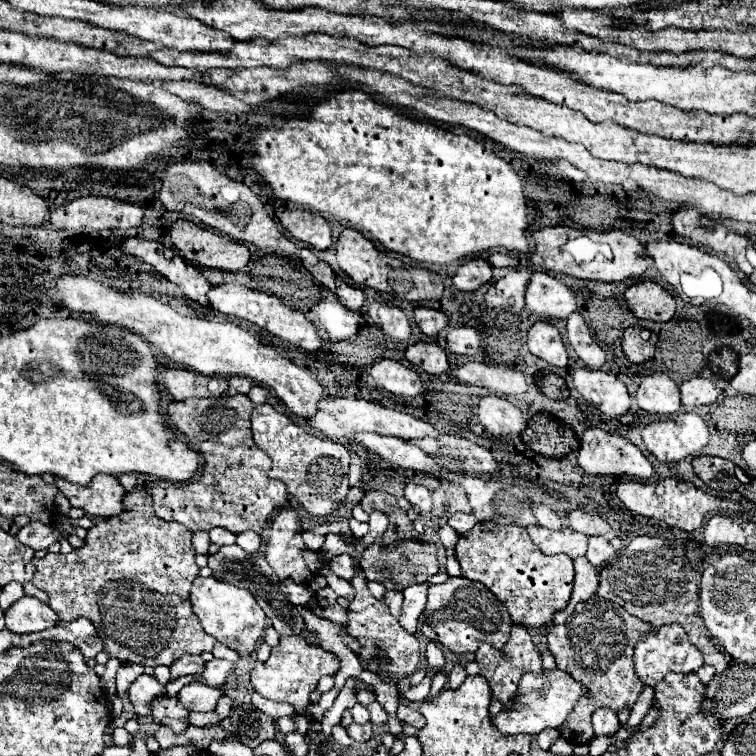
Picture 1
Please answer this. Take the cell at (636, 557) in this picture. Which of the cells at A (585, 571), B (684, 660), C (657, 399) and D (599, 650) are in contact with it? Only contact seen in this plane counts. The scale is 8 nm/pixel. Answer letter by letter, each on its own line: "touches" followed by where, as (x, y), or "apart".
A: touches (598, 582)
B: touches (687, 637)
C: apart
D: touches (625, 610)

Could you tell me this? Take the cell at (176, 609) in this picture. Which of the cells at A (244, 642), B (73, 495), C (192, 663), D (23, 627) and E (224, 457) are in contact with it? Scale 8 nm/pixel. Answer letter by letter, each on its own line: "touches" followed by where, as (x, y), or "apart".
A: touches (197, 615)
B: touches (119, 512)
C: touches (184, 655)
D: touches (54, 611)
E: touches (165, 519)

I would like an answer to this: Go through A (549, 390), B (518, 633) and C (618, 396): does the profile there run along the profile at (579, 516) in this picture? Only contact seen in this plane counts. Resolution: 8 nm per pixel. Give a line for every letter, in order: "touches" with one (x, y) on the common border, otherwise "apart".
A: apart
B: apart
C: apart

